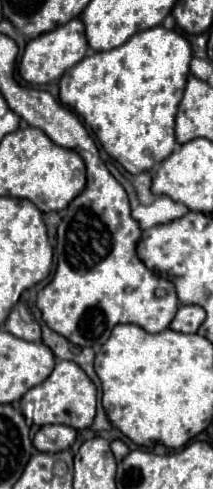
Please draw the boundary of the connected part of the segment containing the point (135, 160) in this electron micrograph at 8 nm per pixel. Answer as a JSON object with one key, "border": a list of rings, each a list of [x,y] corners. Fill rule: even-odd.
{"border":[[[158,25],[136,33],[132,39],[116,49],[92,53],[76,63],[72,69],[68,69],[60,79],[60,101],[84,119],[84,123],[102,143],[104,151],[114,157],[128,173],[142,173],[152,169],[154,161],[164,161],[176,147],[174,119],[178,103],[184,95],[186,79],[190,75],[190,61],[190,43],[178,31],[170,31]],[[146,149],[152,151],[152,157],[144,155]]]}

